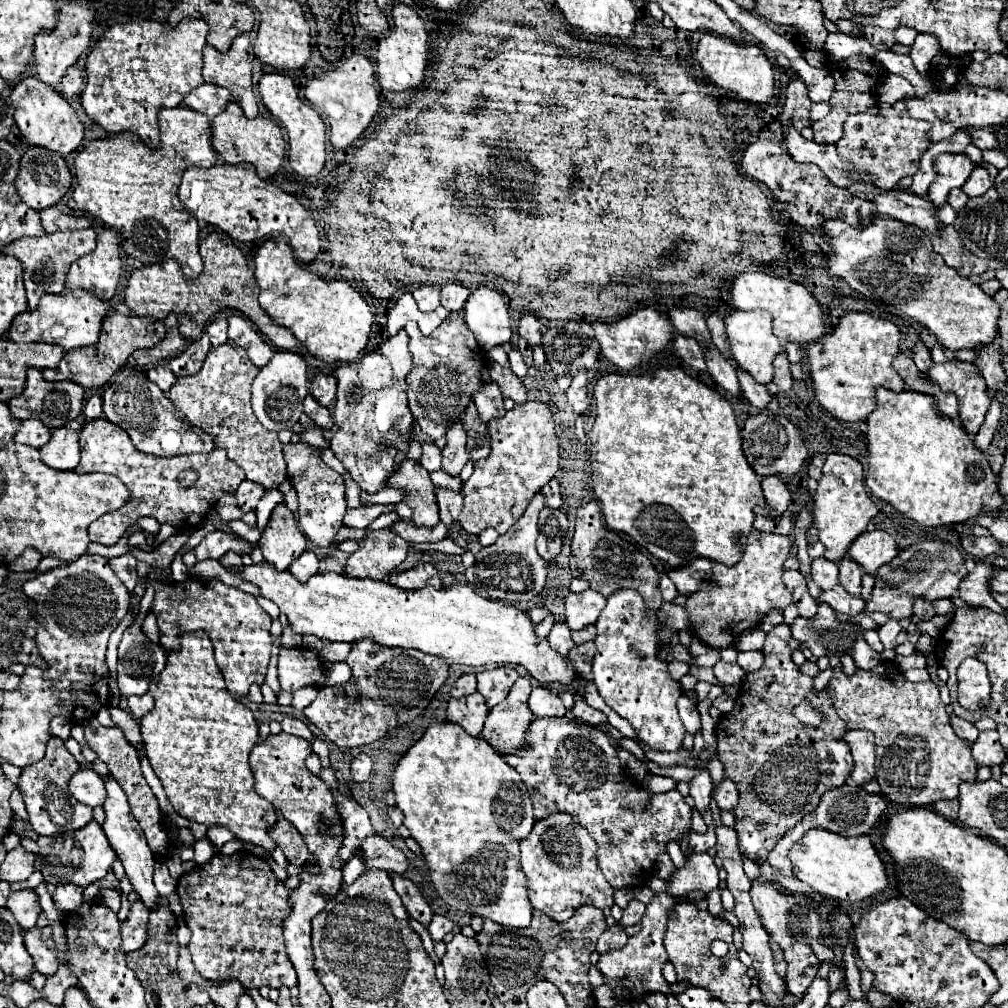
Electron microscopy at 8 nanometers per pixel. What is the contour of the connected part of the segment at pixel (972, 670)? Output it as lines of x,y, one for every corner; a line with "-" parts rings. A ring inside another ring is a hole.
966,658
958,668
958,702
966,710
982,710
990,702
990,680
986,666
976,658

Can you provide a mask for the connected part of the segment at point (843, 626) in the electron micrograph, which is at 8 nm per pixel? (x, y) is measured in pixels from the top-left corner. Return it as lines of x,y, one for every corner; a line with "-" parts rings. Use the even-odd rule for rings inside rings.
820,604
818,606
816,618
802,618
802,616
798,616
790,624
790,630
792,630
792,636
798,642
806,644
806,648
810,648
816,658
820,658
820,656
838,656
840,658
844,654
850,654
850,656
854,656
854,664
860,670
870,670
870,668
880,664
880,654
874,652
866,644
864,630
856,622
852,622
852,620
840,620
838,614
828,604
-
818,622
820,622
820,626
818,626

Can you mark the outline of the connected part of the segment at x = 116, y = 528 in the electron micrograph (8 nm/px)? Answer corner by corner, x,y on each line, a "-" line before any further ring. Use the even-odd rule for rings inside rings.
104,418
94,420
82,428
80,464
76,470
82,474
88,472
114,474
122,482
126,482
132,492
130,504
122,506
116,512
108,512
90,524
88,528
90,540
104,546
114,546
124,536
124,532
142,516
152,516
160,524
170,524
176,530
190,530
200,524
200,520
212,510
212,506
220,500
222,494
234,494
238,484
246,478
242,468
228,460
226,452
218,448
212,450
210,454
190,454
174,458
160,458
138,452
130,442
128,434
-
186,468
194,468
198,472
198,482
192,488
184,490
178,486
176,476

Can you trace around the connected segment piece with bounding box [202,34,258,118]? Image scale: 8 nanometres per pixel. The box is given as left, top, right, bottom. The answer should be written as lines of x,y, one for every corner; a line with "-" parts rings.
250,34
234,38
228,52
218,52
212,46
204,48
204,82
228,88
232,100
238,102
248,118
258,116
256,96
252,92
252,62

